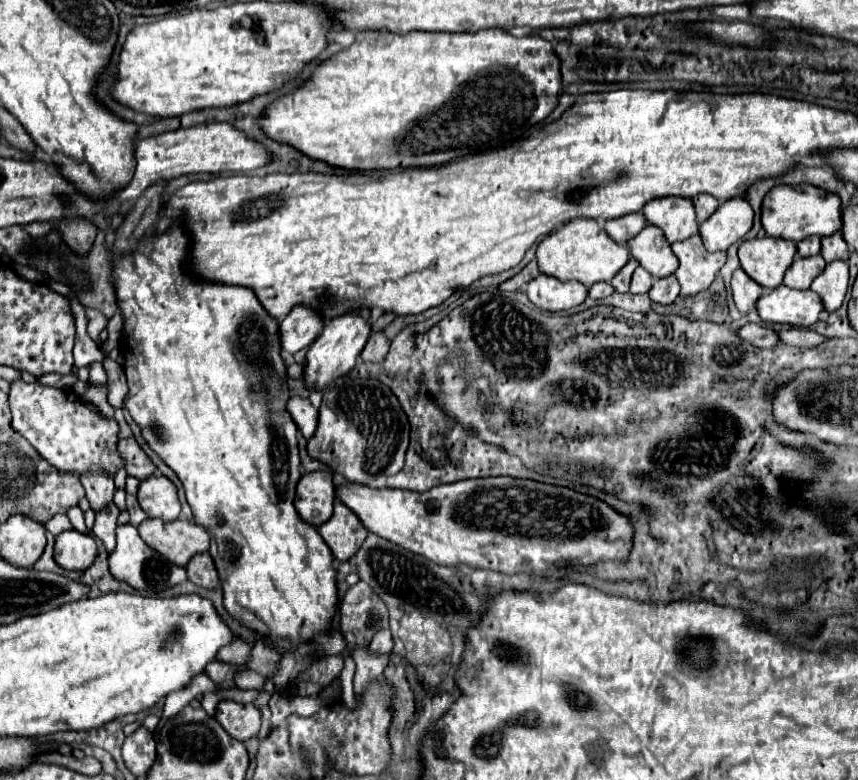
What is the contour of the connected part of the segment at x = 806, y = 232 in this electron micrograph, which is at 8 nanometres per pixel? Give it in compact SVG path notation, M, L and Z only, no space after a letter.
M812 184L798 186L774 186L762 202L762 228L768 236L800 242L806 236L830 236L842 228L840 198L832 192L824 192Z

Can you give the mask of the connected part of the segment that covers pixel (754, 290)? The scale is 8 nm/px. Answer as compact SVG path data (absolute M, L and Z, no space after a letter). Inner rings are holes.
M738 268L734 272L732 294L734 294L734 302L742 314L748 314L750 310L754 310L762 292L764 292L764 288L760 284L756 284L750 276L746 276L746 272L742 268Z

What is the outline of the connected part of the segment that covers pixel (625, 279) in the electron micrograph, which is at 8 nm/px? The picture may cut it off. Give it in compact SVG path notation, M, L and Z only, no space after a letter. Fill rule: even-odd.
M630 258L628 264L612 278L612 286L614 286L616 292L628 292L628 288L630 288L630 276L632 276L636 266L638 266L638 262L634 258Z

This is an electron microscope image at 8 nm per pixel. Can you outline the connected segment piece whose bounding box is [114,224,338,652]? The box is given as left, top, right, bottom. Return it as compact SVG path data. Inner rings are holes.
M174 224L164 236L146 236L144 244L138 248L138 254L124 254L122 258L114 258L114 288L118 296L118 306L124 314L124 340L122 340L122 356L126 358L126 378L130 394L126 398L126 410L132 414L134 422L140 426L142 436L146 438L148 446L176 472L180 482L186 490L186 500L194 512L196 524L204 526L206 532L212 536L210 544L210 556L214 558L216 570L220 574L222 590L224 590L224 608L226 612L236 618L242 626L250 628L260 638L266 638L272 642L274 648L292 652L302 644L312 644L314 638L322 634L330 634L330 622L336 616L338 606L338 586L336 586L336 568L334 568L334 556L318 530L310 524L306 524L296 508L294 508L294 496L296 496L296 484L300 480L300 458L298 458L298 442L296 442L296 424L292 422L286 402L290 398L288 386L286 386L286 366L280 356L280 340L276 336L278 322L270 320L270 316L264 312L262 304L256 300L250 288L242 286L226 286L226 284L210 284L210 282L198 282L190 278L184 272L184 260L188 256L190 238L184 232L180 224Z

